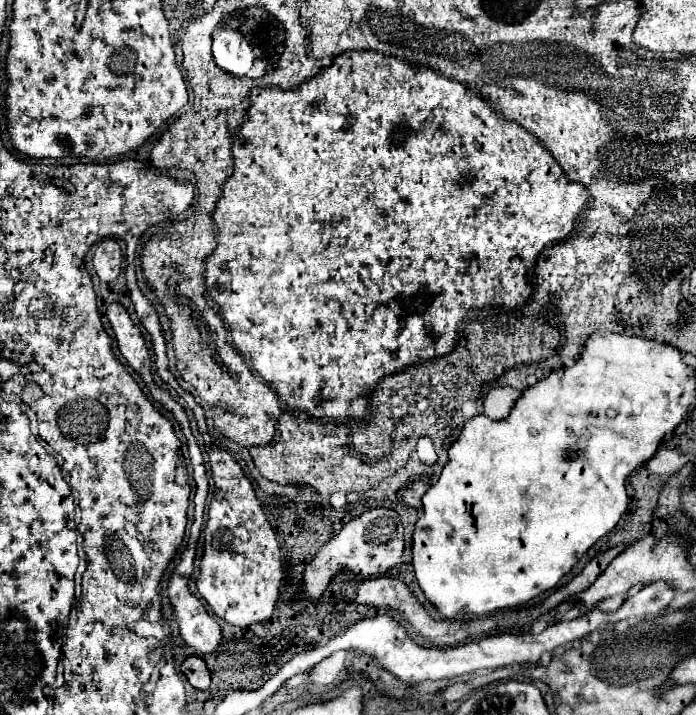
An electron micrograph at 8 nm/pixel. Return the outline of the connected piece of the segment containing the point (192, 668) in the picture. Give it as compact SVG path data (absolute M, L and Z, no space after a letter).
M190 656L182 662L182 674L188 678L188 682L198 688L206 690L210 686L210 672L200 656Z

